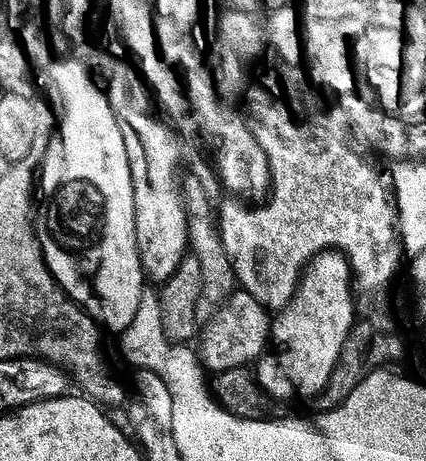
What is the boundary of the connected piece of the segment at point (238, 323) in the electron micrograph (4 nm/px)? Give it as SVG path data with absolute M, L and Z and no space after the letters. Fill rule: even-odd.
M239 290L216 312L219 313L208 324L206 321L205 331L201 336L202 363L215 374L254 365L268 351L269 341L272 339L273 320L268 309L263 308L261 302L257 302L257 298L253 298L248 292Z

